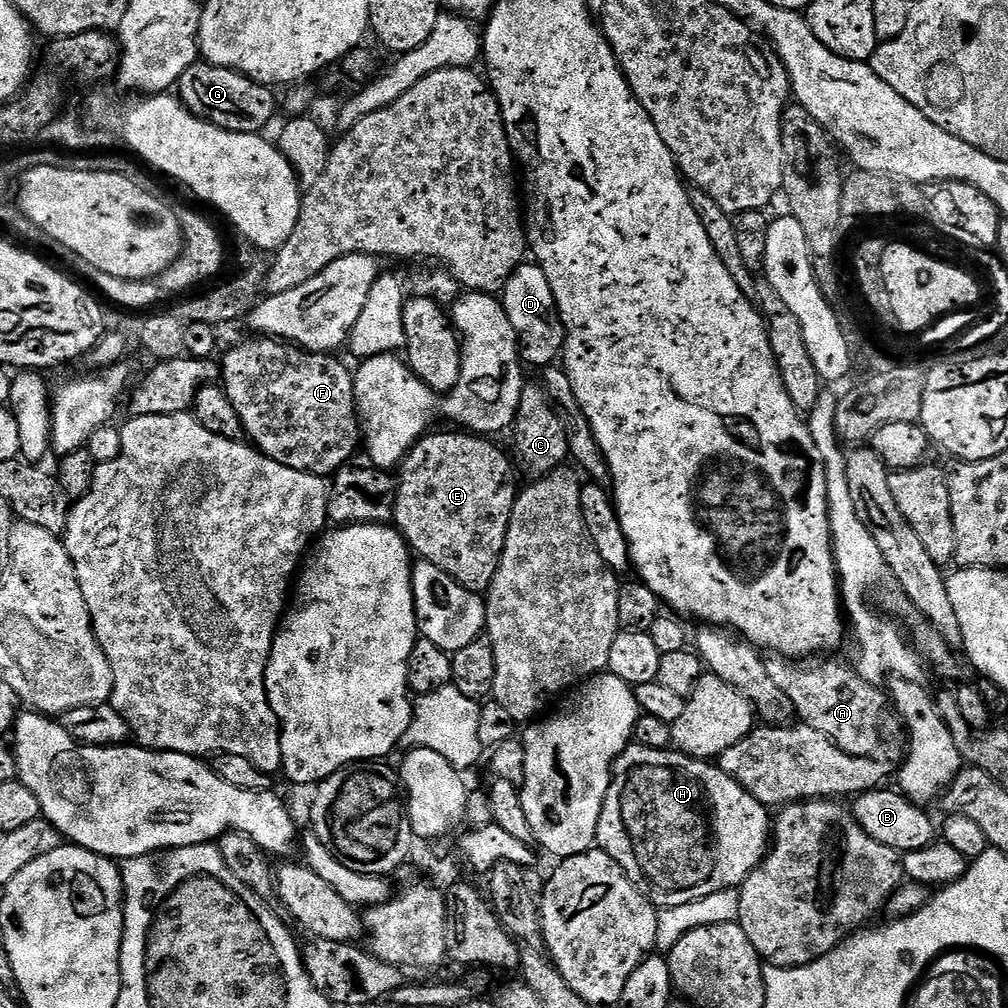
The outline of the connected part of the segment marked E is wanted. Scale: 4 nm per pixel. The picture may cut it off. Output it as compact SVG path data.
M464 430L452 431L456 432L433 431L421 436L399 465L394 524L419 559L440 567L470 591L484 594L498 570L506 546L506 534L518 495L518 472L513 457L509 453L507 456L498 445L491 444L488 441L491 439Z

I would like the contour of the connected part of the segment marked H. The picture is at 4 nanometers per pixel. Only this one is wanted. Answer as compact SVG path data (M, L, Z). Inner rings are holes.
M635 742L629 744L621 756L616 759L612 785L604 799L602 814L598 818L598 830L596 831L596 844L599 851L604 852L630 878L635 886L657 910L672 908L674 906L686 906L686 902L698 902L709 898L720 891L739 889L740 885L751 872L764 860L770 851L770 841L774 836L774 820L769 809L754 794L750 794L730 774L723 772L715 763L707 760L696 760L693 756L683 756L675 750L654 750Z

